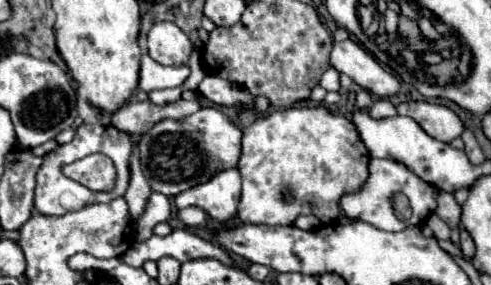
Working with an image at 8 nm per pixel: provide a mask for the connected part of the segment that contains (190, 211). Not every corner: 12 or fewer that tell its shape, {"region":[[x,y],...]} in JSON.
{"region":[[199,207],[177,211],[185,227],[203,227],[207,213]]}

